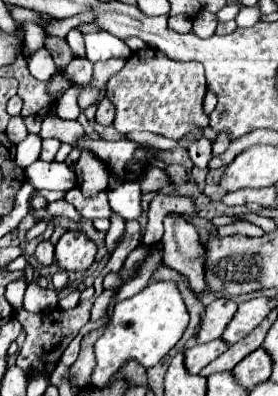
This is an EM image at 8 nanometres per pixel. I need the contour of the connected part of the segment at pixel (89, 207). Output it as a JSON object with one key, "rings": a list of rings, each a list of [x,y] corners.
{"rings":[[[76,187],[76,189],[68,191],[68,201],[80,211],[80,215],[84,215],[88,219],[94,219],[94,217],[110,217],[112,215],[110,205],[108,205],[108,199],[106,199],[106,191],[98,193],[92,199],[86,199],[86,197],[82,197],[80,189]]]}

